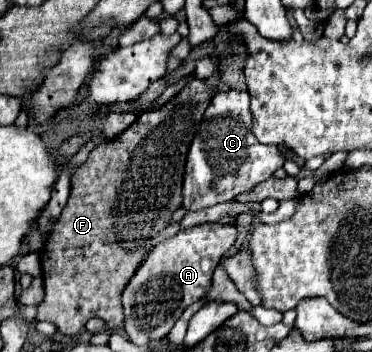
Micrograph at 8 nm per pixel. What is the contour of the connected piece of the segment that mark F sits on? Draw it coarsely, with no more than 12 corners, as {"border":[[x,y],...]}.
{"border":[[214,78],[94,148],[40,252],[36,320],[124,326],[182,204]]}

